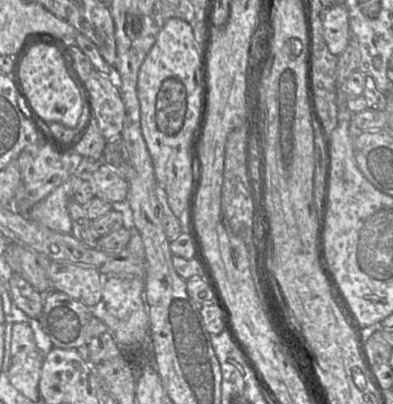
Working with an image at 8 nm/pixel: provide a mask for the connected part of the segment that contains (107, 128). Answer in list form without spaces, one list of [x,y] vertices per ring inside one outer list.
[[[96,69],[84,82],[89,94],[92,116],[96,119],[101,134],[107,141],[119,137],[125,118],[125,107],[119,87]]]

